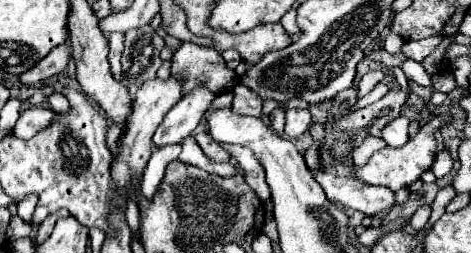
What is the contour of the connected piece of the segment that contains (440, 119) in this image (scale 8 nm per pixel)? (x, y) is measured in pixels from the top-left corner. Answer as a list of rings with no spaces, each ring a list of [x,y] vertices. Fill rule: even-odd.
[[[446,114],[435,116],[429,120],[428,123],[424,123],[418,133],[414,137],[408,139],[408,143],[404,147],[382,147],[380,151],[376,151],[370,161],[364,165],[364,167],[356,167],[352,165],[352,175],[356,179],[362,179],[364,183],[368,185],[384,185],[384,187],[392,187],[392,191],[398,191],[402,187],[408,187],[412,185],[414,181],[420,179],[420,175],[430,169],[430,165],[434,163],[434,157],[436,157],[436,139],[434,139],[434,131],[440,129],[444,125],[450,123],[450,117]]]

